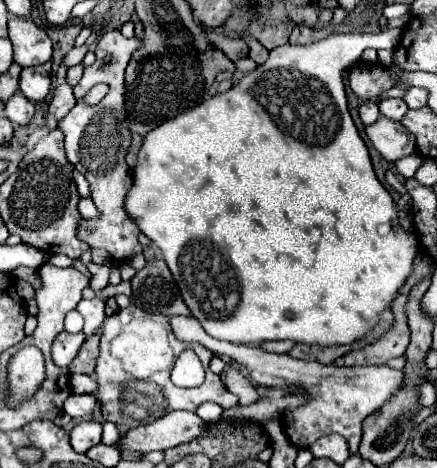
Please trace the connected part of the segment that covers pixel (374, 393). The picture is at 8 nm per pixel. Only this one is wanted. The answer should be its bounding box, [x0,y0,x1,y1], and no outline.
[170,316,404,452]

